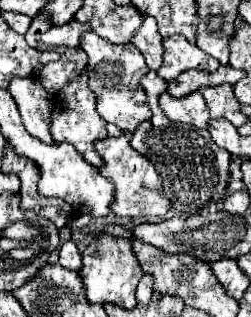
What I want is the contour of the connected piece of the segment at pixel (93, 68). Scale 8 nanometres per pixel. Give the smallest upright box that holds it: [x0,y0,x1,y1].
[80,32,152,134]

